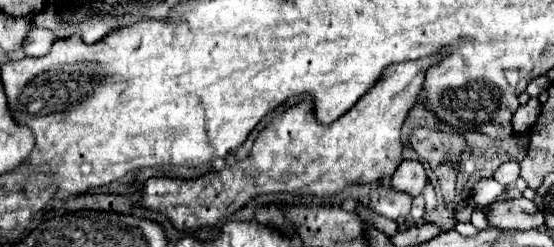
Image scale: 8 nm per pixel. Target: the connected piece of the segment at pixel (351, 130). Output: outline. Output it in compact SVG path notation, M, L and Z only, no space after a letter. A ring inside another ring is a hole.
M438 52L434 56L424 56L420 60L390 64L384 70L384 74L380 76L380 80L346 114L342 114L342 118L338 118L330 126L322 124L316 118L314 104L310 100L302 100L302 102L290 106L284 114L274 116L274 120L258 132L254 146L250 150L250 156L246 160L226 166L226 168L222 168L222 172L208 172L196 180L150 178L144 184L144 194L138 204L144 208L150 208L150 210L164 212L172 220L176 230L194 230L198 226L218 224L220 218L230 216L232 212L236 212L240 206L248 204L258 194L292 192L292 194L324 196L324 194L340 192L346 184L352 184L352 182L374 182L374 180L382 180L384 176L392 176L402 162L402 140L400 140L402 124L422 92L426 70L432 64L440 62L444 56L446 56L446 52Z

